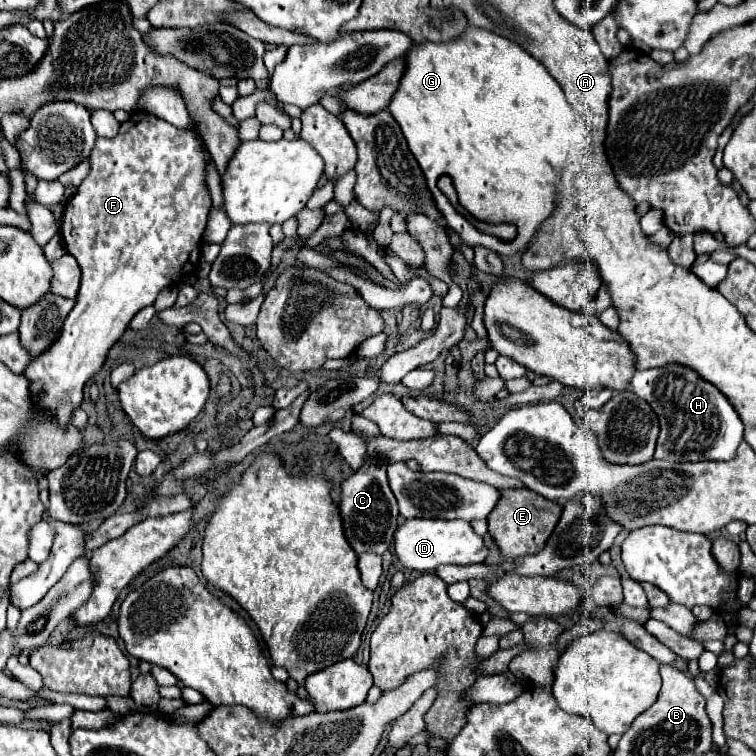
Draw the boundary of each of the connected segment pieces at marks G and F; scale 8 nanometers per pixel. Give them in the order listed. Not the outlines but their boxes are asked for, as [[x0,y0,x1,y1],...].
[[388,25,596,257],[24,113,212,425]]

